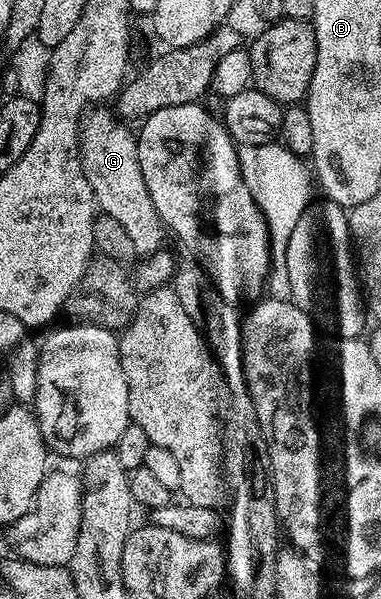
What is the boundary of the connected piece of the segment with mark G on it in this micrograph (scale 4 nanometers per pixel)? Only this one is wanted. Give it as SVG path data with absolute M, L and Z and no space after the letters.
M108 108L89 109L80 123L80 163L86 172L86 180L90 180L90 188L96 198L97 207L114 220L118 220L118 224L122 224L130 240L134 240L137 255L149 256L165 245L166 227L155 210L151 192L148 190L148 182L144 179L144 169L139 166L137 135L133 131L131 134L124 127L127 125L111 109L108 109L109 111L104 109Z

